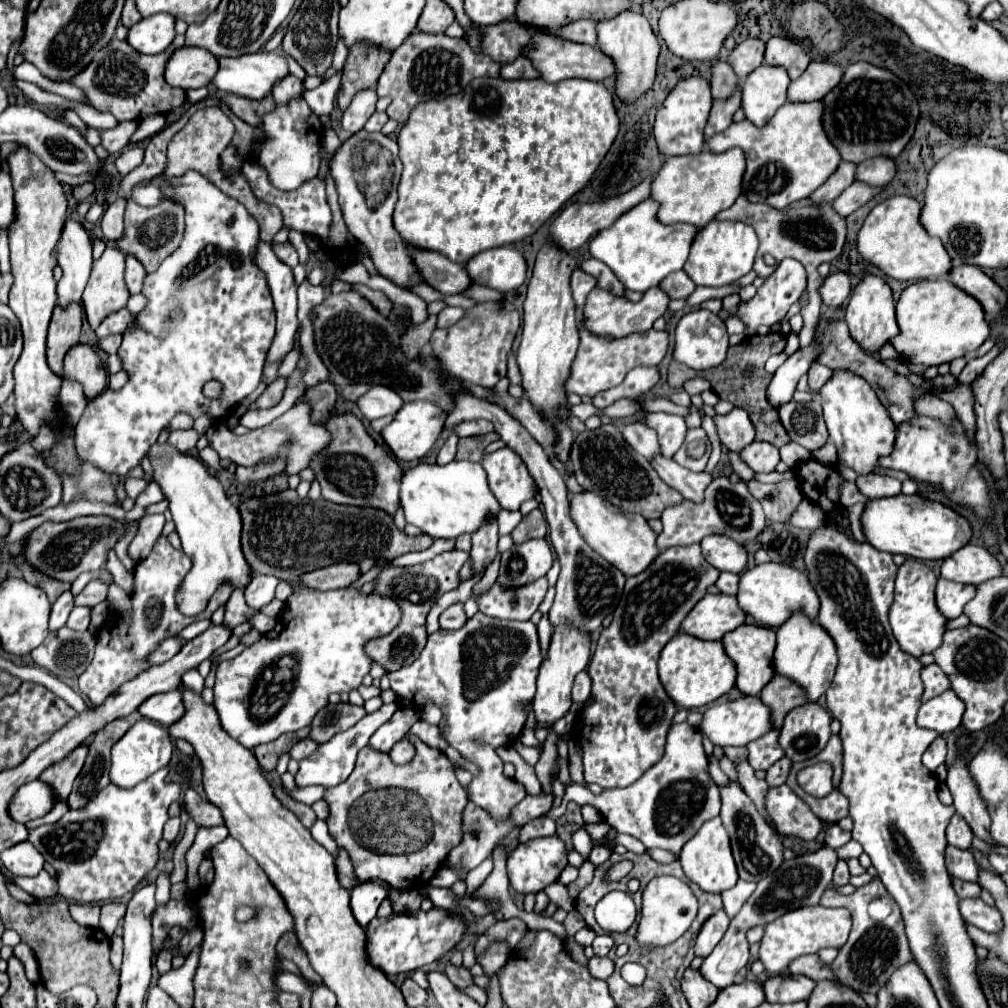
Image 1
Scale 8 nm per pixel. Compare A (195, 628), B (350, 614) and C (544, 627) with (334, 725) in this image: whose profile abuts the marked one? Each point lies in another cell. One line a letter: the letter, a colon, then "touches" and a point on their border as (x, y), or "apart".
A: apart
B: touches (318, 713)
C: apart

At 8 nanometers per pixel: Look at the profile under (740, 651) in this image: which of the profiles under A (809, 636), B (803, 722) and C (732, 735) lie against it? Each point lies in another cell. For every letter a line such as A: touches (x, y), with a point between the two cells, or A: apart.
A: touches (773, 652)
B: apart
C: touches (751, 695)

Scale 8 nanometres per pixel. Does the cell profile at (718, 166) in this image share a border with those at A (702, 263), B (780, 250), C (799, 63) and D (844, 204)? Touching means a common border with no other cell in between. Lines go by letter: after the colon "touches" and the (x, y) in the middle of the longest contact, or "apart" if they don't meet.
A: touches (707, 224)
B: touches (728, 207)
C: apart
D: apart

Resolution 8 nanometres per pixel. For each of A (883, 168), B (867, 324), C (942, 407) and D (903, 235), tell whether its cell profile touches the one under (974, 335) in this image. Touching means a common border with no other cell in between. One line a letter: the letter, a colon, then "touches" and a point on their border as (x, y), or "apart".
A: apart
B: touches (896, 324)
C: apart
D: touches (926, 279)

